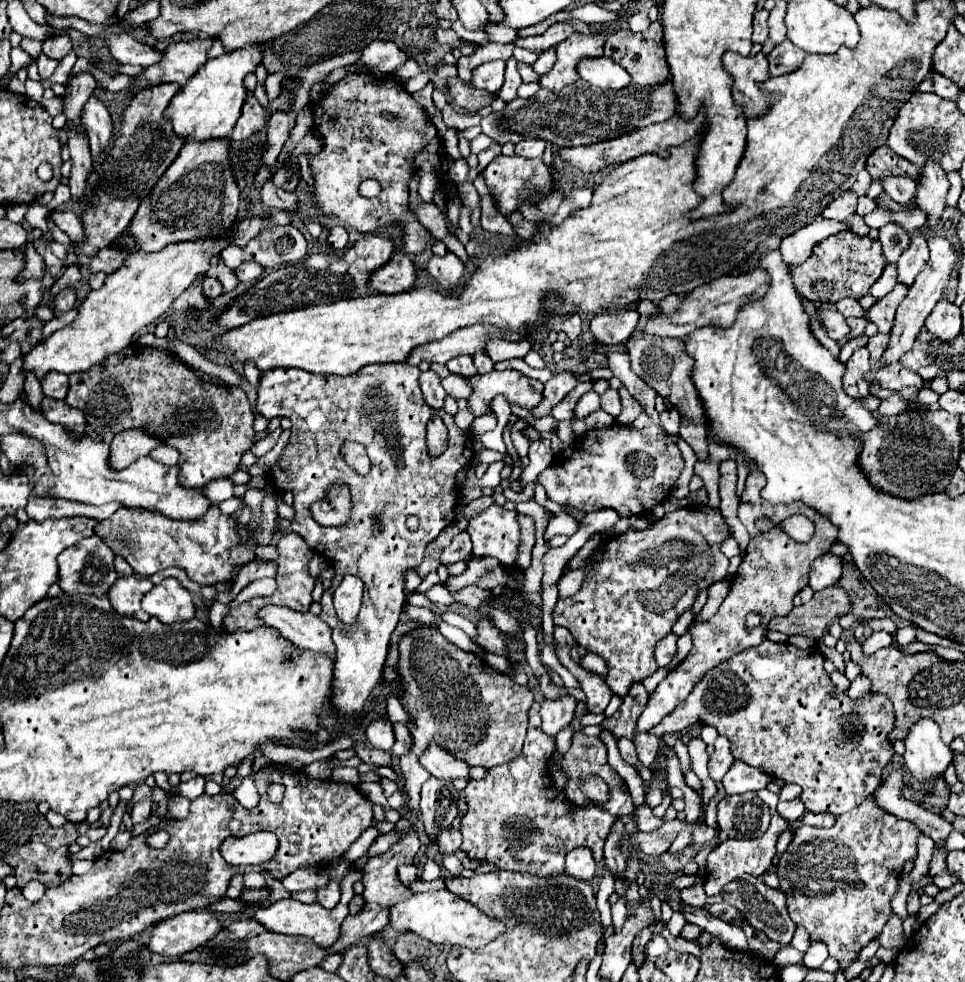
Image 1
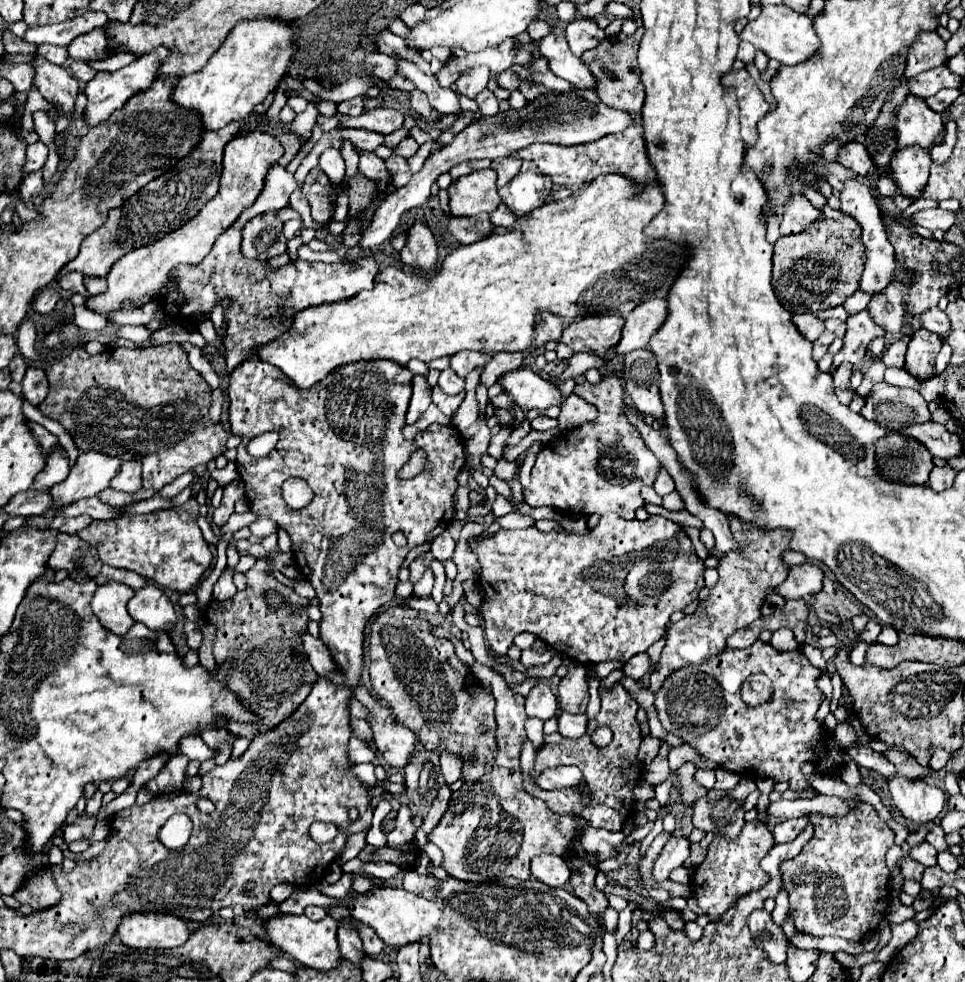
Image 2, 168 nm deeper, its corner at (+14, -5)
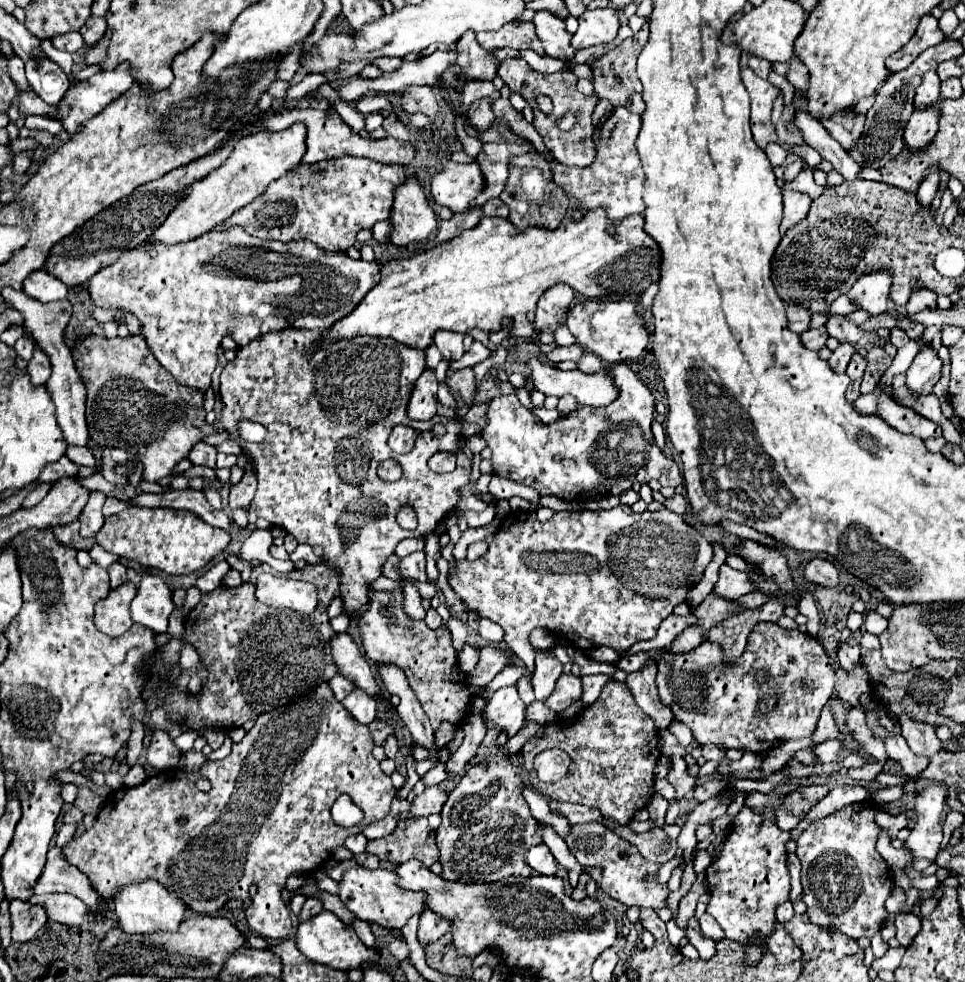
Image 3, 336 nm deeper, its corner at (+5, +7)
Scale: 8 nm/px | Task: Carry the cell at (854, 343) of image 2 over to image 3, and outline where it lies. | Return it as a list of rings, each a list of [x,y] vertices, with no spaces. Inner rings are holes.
[[[842,343],[842,345],[832,353],[832,357],[828,359],[828,363],[830,363],[830,367],[832,367],[834,371],[844,373],[846,367],[848,367],[848,359],[850,359],[854,353],[856,353],[856,345],[852,345],[852,343]]]

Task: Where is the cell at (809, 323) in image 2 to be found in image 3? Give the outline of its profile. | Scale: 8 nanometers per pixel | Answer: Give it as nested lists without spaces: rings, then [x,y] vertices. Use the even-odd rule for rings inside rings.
[[[788,305],[788,327],[794,333],[804,333],[810,329],[812,313],[800,305]]]

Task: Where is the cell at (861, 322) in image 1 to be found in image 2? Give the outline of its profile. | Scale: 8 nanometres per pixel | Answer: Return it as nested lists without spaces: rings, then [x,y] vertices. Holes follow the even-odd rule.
[[[823,331],[815,341],[813,341],[813,359],[819,361],[825,353],[827,353],[827,347],[833,343],[835,335],[831,331]]]

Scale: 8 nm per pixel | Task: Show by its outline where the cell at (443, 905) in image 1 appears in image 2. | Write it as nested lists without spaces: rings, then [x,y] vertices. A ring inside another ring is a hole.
[[[383,885],[363,895],[357,893],[355,899],[349,903],[349,911],[357,921],[371,927],[385,945],[397,945],[397,947],[403,947],[427,937],[435,929],[435,923],[441,919],[441,909],[433,901],[417,897],[393,885]]]

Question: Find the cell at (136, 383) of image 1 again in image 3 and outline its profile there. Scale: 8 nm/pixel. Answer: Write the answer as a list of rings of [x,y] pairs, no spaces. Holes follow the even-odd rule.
[[[88,335],[82,343],[74,345],[72,357],[88,389],[86,421],[88,421],[88,433],[92,443],[106,445],[106,447],[120,447],[120,449],[140,447],[142,451],[138,453],[138,457],[144,465],[144,473],[142,473],[144,481],[158,481],[170,475],[172,469],[178,465],[178,461],[188,457],[188,453],[198,441],[218,433],[214,425],[206,423],[206,411],[204,411],[206,393],[176,383],[170,371],[166,371],[166,367],[162,367],[160,361],[154,357],[144,335],[130,335],[124,339],[122,337],[106,339],[98,335]]]

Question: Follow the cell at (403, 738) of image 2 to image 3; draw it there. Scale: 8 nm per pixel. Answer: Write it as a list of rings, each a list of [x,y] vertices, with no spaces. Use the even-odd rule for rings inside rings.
[[[336,633],[330,639],[330,645],[332,645],[332,659],[334,659],[336,667],[338,667],[338,673],[344,675],[346,679],[350,679],[358,689],[368,693],[378,703],[384,703],[386,705],[386,717],[390,721],[400,719],[398,717],[398,709],[390,703],[390,699],[386,699],[382,695],[382,689],[380,689],[380,685],[374,679],[370,663],[362,655],[362,651],[354,643],[354,639],[348,633]]]

